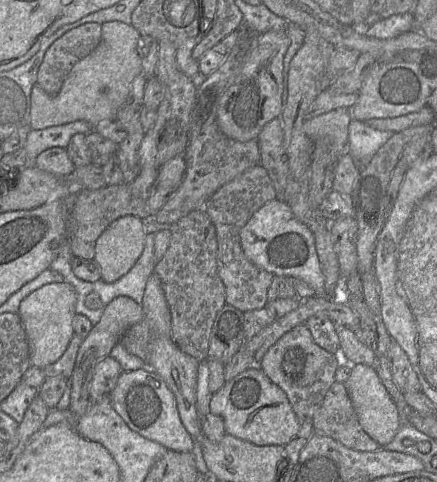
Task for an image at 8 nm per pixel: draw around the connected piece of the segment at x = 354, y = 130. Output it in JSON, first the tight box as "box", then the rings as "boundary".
{"box":[349,120,397,167],"boundary":[[[352,120],[349,125],[349,154],[361,167],[367,164],[387,140],[397,132],[380,131],[366,122]]]}

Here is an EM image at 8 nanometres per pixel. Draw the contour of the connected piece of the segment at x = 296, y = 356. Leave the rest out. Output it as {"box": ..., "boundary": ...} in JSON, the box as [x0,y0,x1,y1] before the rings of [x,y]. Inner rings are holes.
{"box":[259,324,344,423],"boundary":[[[300,324],[285,333],[263,355],[259,368],[287,395],[288,400],[301,423],[312,421],[324,397],[335,381],[337,368],[344,361],[316,344],[310,330]]]}

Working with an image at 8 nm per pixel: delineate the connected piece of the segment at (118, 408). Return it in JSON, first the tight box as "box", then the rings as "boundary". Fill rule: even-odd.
{"box":[109,369,195,451],"boundary":[[[144,369],[123,371],[109,394],[113,408],[131,430],[168,450],[193,451],[195,440],[181,422],[173,393],[157,373]]]}

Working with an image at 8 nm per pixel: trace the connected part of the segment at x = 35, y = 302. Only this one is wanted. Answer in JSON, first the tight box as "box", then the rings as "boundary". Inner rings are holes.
{"box":[18,282,76,368],"boundary":[[[67,282],[44,285],[21,301],[18,315],[27,336],[31,366],[44,368],[56,362],[66,351],[74,334],[72,322],[76,315],[76,302],[76,291]]]}

